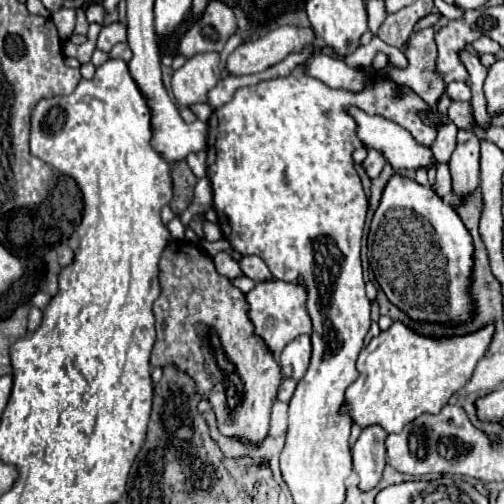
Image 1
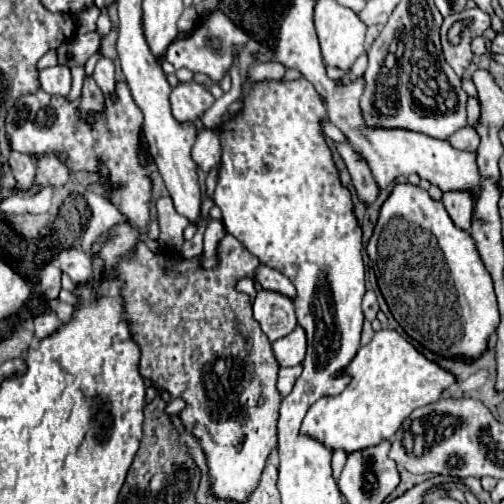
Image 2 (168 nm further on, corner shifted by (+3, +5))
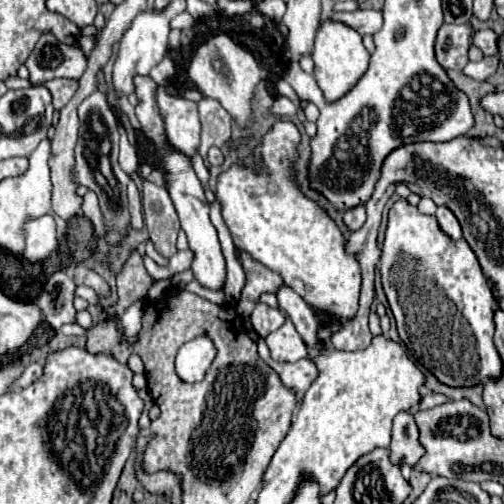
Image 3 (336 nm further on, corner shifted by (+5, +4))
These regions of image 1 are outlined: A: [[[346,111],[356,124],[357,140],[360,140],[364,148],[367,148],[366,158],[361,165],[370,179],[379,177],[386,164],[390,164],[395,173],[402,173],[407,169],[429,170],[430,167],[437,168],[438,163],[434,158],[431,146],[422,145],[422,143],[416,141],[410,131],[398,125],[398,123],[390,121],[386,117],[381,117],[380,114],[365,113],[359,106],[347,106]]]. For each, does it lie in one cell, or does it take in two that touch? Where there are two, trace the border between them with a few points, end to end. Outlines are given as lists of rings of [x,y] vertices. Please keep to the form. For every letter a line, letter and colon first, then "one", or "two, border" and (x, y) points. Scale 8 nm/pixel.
A: two, border (367, 148), (377, 151), (387, 163)

